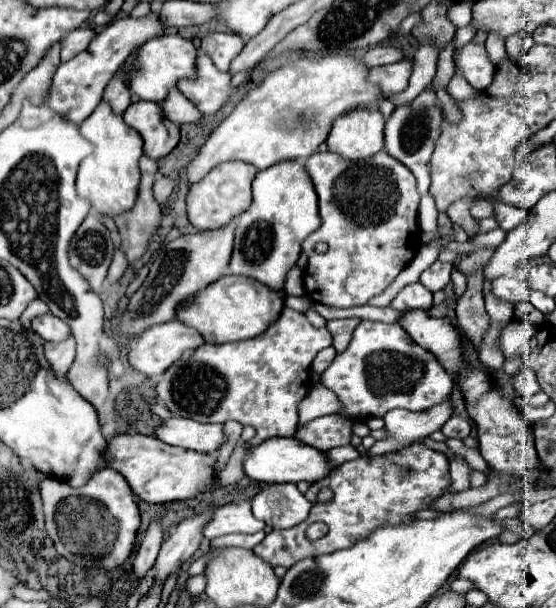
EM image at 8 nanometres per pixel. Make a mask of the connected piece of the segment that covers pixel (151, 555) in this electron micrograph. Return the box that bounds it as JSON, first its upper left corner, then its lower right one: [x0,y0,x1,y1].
[133,522,163,578]

